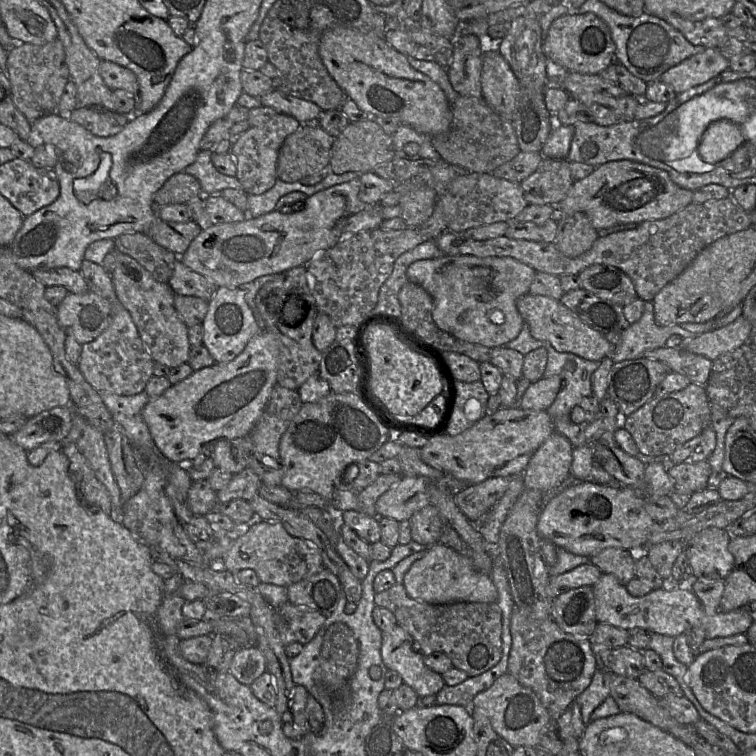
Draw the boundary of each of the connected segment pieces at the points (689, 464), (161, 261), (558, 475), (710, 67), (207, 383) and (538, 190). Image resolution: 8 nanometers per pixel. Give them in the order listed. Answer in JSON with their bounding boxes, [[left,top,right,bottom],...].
[[667,460,712,497],[114,233,177,284],[523,432,573,493],[660,48,729,94],[142,330,279,465],[520,158,574,206]]

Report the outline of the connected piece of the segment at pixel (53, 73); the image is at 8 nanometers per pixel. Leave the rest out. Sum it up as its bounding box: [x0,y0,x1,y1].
[6,38,71,122]

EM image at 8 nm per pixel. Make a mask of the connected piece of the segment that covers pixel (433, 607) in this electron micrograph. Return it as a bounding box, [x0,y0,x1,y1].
[376,584,502,677]

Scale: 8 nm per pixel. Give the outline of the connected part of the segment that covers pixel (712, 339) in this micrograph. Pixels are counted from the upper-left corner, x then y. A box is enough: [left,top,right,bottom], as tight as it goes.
[677,316,751,361]

